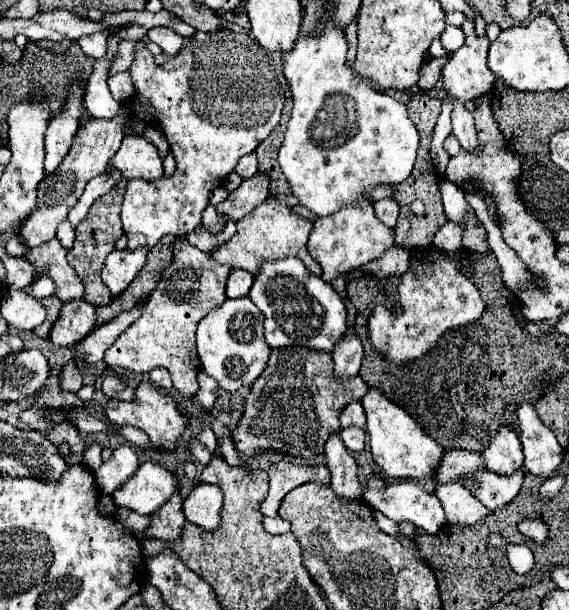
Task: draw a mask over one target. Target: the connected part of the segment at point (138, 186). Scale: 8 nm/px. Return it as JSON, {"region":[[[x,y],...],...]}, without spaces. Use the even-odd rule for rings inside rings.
{"region":[[[222,29],[222,31],[216,31],[216,33],[198,31],[190,39],[190,45],[186,41],[186,45],[182,47],[182,51],[176,57],[172,57],[172,59],[168,59],[166,63],[160,63],[160,65],[154,61],[154,57],[152,57],[146,44],[140,41],[136,45],[136,61],[130,67],[130,73],[132,73],[134,87],[136,87],[136,93],[132,95],[132,103],[136,107],[140,107],[138,103],[142,103],[146,99],[146,101],[150,101],[158,109],[158,119],[164,125],[164,135],[166,135],[166,139],[168,139],[168,143],[172,147],[174,159],[176,159],[176,171],[174,171],[172,177],[160,177],[156,181],[146,181],[143,179],[132,179],[128,181],[126,195],[124,195],[124,209],[122,209],[122,227],[124,227],[124,235],[128,237],[128,249],[138,249],[138,247],[154,247],[164,235],[186,235],[186,233],[194,231],[202,223],[202,211],[208,205],[208,195],[212,193],[212,189],[220,187],[224,183],[226,175],[236,167],[236,163],[240,161],[240,157],[252,153],[272,133],[272,129],[278,125],[280,113],[282,113],[282,107],[284,107],[284,101],[286,101],[288,83],[286,83],[284,73],[282,73],[282,55],[280,53],[272,55],[272,51],[264,51],[264,47],[260,47],[256,43],[256,39],[252,39],[248,33],[238,33],[234,29]]]}

